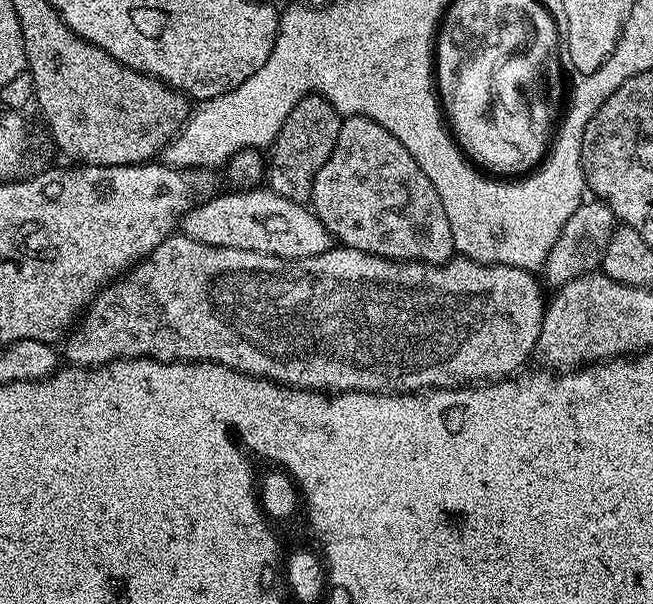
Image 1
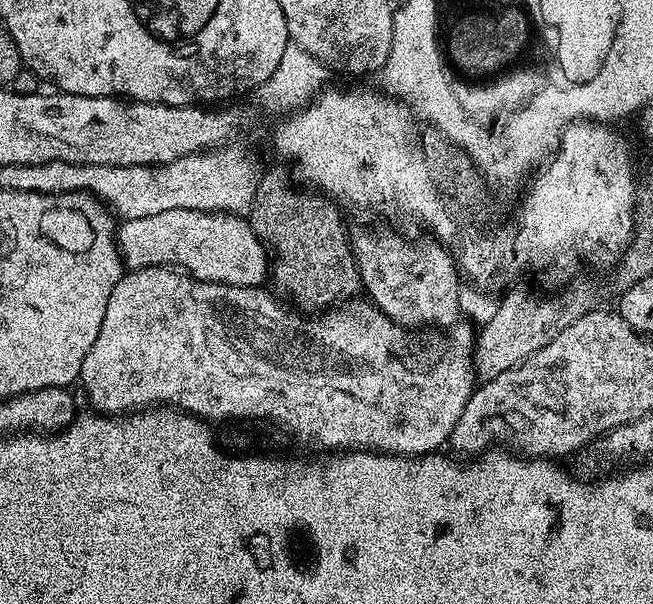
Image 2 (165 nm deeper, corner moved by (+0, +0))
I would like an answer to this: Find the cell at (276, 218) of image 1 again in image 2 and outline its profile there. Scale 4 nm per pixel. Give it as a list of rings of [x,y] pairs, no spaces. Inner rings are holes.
[[[167,210],[149,217],[125,219],[118,228],[118,247],[125,269],[171,266],[183,270],[195,280],[218,282],[243,288],[259,288],[270,276],[270,253],[256,237],[252,225],[243,215],[202,210]]]

